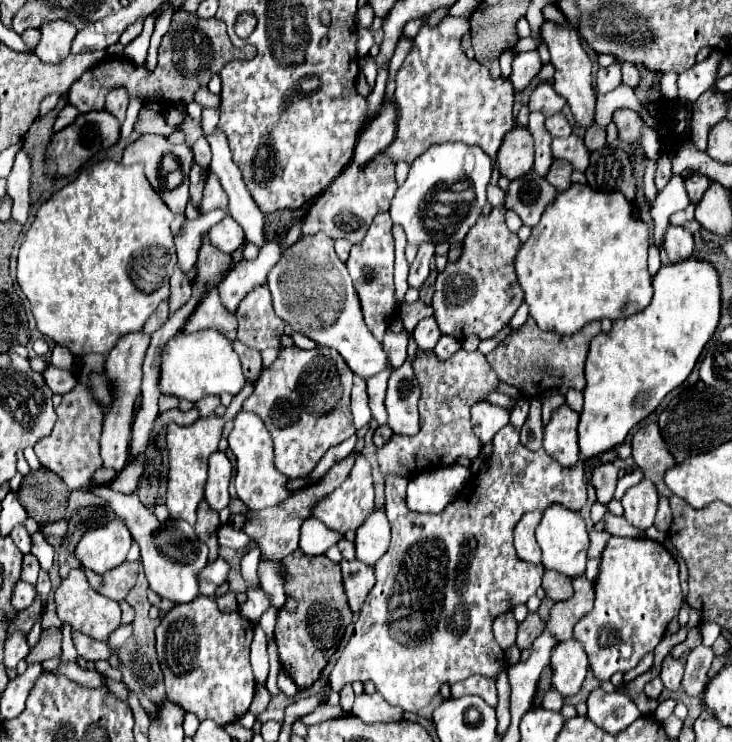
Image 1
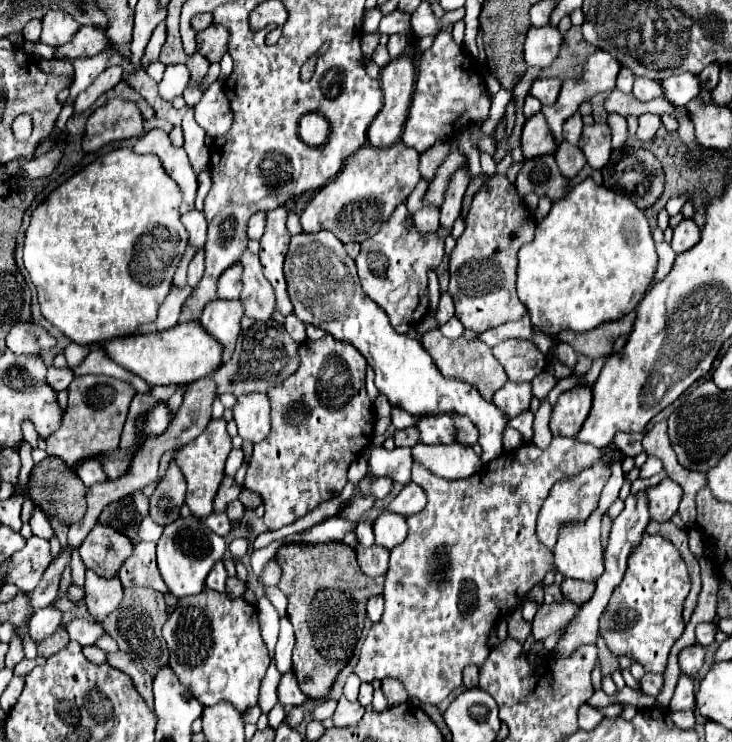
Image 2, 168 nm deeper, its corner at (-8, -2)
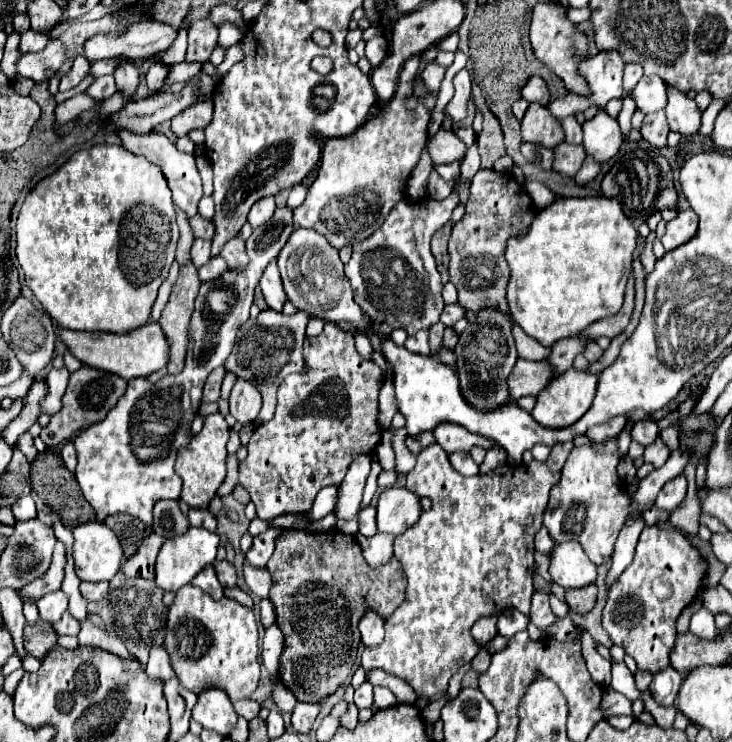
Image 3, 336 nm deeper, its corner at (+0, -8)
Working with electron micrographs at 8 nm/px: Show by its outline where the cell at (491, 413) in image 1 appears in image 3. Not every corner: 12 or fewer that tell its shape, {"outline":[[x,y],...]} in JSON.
{"outline":[[518,358],[508,376],[508,392],[516,402],[538,396],[550,380],[548,362]]}

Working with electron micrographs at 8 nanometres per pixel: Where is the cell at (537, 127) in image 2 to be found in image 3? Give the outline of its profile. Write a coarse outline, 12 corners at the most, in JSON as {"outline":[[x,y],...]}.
{"outline":[[530,104],[522,142],[544,148],[562,144],[560,122],[546,106]]}

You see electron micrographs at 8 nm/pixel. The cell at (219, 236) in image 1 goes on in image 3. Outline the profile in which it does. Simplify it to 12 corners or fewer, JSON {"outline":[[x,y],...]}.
{"outline":[[274,198],[258,200],[248,212],[252,228],[268,224],[276,206]]}

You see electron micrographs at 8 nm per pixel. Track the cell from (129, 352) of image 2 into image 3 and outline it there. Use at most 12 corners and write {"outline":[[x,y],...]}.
{"outline":[[158,324],[134,332],[60,330],[80,362],[146,378],[166,368]]}

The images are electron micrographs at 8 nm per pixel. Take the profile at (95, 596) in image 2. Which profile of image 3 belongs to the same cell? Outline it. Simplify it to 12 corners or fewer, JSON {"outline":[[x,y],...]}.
{"outline":[[108,582],[80,584],[88,602],[98,602],[108,594]]}

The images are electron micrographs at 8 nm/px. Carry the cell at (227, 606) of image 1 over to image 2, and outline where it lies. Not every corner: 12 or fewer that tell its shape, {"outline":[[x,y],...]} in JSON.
{"outline":[[230,576],[226,592],[230,598],[240,598],[246,584],[238,576]]}

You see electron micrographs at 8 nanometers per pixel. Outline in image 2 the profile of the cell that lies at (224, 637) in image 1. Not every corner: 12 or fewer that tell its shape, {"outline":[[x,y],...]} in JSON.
{"outline":[[212,588],[162,628],[200,704],[258,702],[270,652],[256,606]]}

